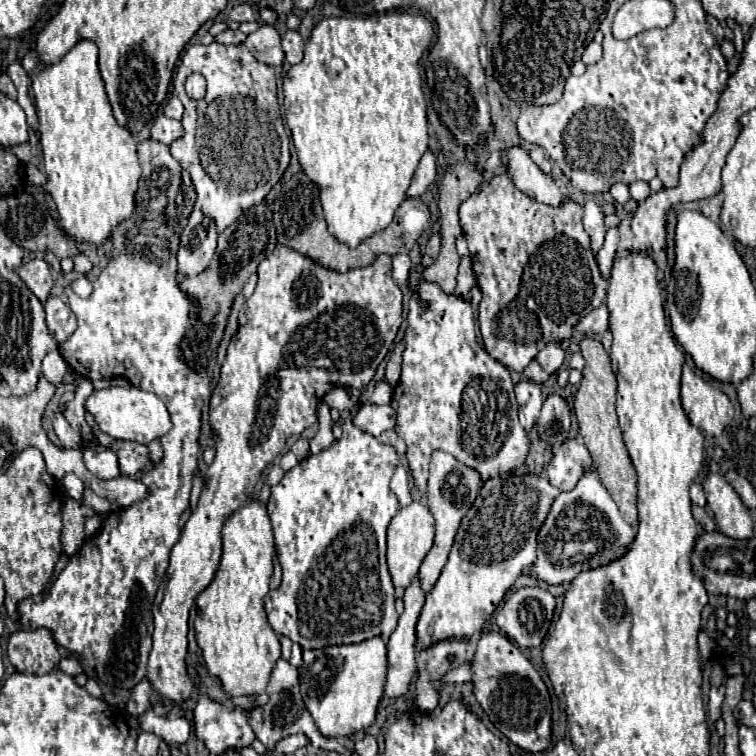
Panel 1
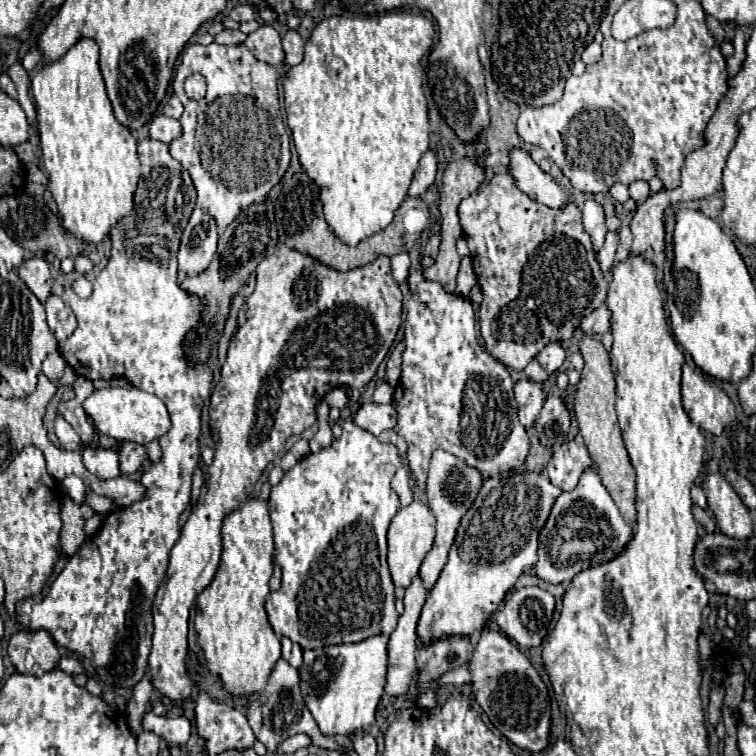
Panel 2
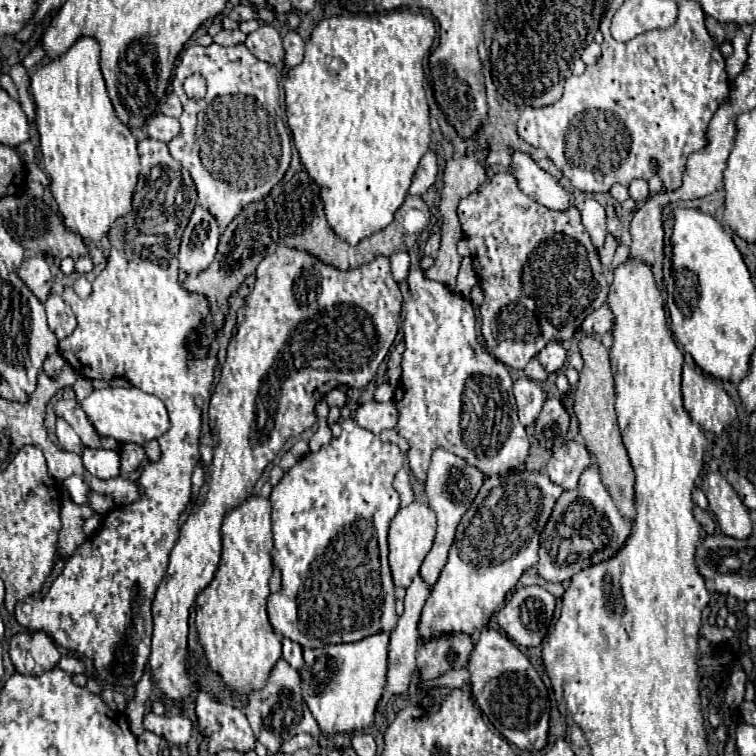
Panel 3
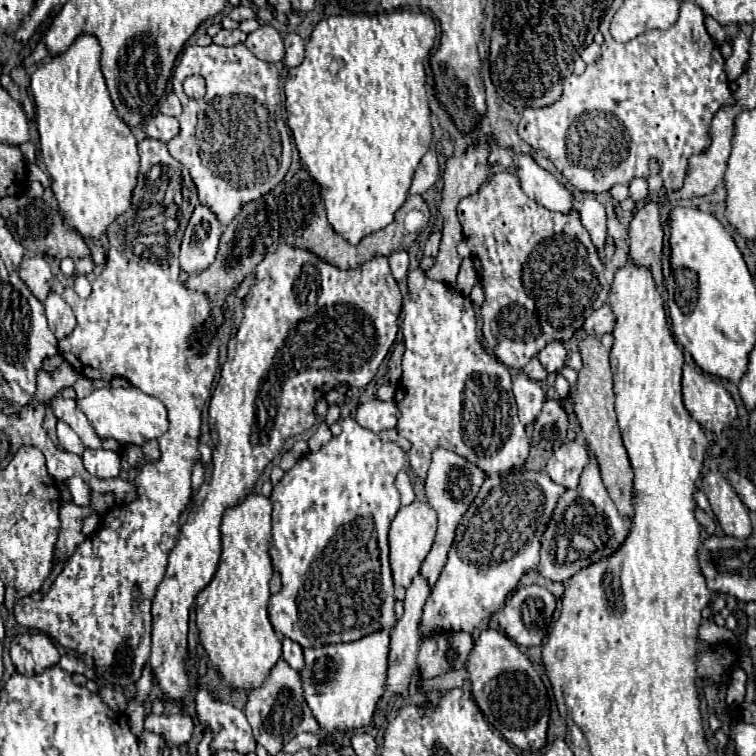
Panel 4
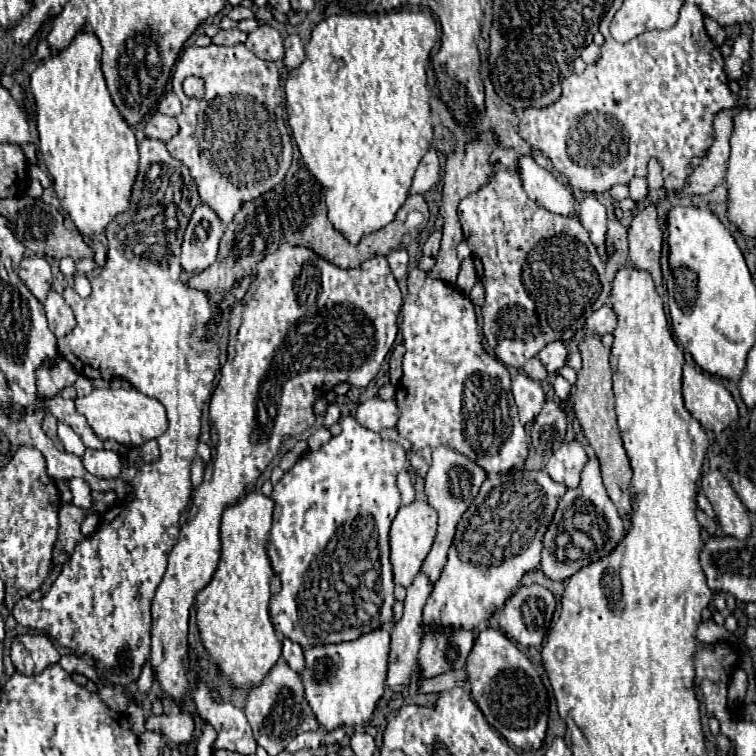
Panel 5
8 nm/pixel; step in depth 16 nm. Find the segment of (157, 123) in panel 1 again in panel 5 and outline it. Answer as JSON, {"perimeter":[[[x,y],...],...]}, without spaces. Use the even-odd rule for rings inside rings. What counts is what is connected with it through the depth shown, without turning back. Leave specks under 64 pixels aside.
{"perimeter":[[[152,114],[150,120],[146,122],[146,128],[144,128],[144,134],[148,138],[156,138],[156,140],[162,140],[162,142],[168,142],[174,134],[178,134],[178,122],[176,118],[170,118],[166,114]]]}

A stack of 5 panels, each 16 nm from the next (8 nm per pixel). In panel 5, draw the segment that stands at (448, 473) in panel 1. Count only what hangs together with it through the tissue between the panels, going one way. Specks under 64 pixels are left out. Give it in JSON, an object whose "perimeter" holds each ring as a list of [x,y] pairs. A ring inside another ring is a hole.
{"perimeter":[[[440,446],[432,452],[432,464],[430,464],[430,470],[426,476],[426,496],[428,496],[428,504],[438,512],[438,534],[434,538],[434,546],[432,546],[430,554],[426,556],[426,560],[422,564],[422,572],[428,576],[430,584],[434,584],[438,580],[438,576],[446,564],[448,548],[454,540],[456,524],[462,518],[462,514],[468,510],[472,500],[476,498],[484,480],[486,480],[486,472],[478,464],[472,464],[472,460],[468,460],[466,456],[452,452],[452,448]]]}

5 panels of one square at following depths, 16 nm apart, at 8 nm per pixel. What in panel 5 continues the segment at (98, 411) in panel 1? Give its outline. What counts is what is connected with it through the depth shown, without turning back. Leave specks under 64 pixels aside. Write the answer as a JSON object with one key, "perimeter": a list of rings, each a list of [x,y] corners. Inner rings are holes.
{"perimeter":[[[124,388],[92,390],[92,394],[88,394],[84,398],[76,398],[76,408],[78,408],[78,412],[82,412],[88,418],[88,424],[94,428],[94,432],[100,440],[114,438],[120,444],[142,446],[144,442],[164,434],[168,428],[166,408],[160,404],[160,400],[146,396],[136,388],[130,388],[130,390],[124,390]]]}

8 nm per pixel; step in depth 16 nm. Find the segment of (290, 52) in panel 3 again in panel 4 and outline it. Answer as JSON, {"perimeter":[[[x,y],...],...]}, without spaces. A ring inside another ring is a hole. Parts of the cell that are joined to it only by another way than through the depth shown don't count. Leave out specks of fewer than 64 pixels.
{"perimeter":[[[290,32],[290,34],[284,36],[284,50],[286,50],[284,64],[288,68],[294,68],[304,60],[304,42],[302,42],[302,38],[298,34]]]}

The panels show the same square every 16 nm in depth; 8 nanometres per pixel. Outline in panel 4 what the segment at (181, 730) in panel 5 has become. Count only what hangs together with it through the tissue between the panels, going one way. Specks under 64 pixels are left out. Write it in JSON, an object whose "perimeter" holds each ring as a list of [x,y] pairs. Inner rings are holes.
{"perimeter":[[[162,714],[156,720],[160,720],[160,722],[144,722],[144,728],[154,734],[164,736],[168,742],[172,742],[176,746],[182,746],[190,740],[194,724],[186,714],[170,714],[170,716]]]}

